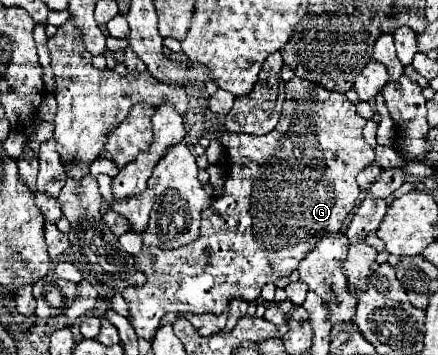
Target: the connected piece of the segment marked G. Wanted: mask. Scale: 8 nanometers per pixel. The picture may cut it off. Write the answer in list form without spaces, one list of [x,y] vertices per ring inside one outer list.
[[[293,77],[285,85],[285,91],[287,107],[279,117],[277,129],[261,137],[233,135],[227,131],[219,137],[233,163],[227,167],[223,197],[215,199],[213,205],[203,211],[201,235],[197,241],[175,251],[159,251],[143,245],[137,257],[133,257],[137,271],[145,273],[147,281],[139,287],[127,287],[121,295],[127,301],[137,337],[151,339],[159,321],[169,311],[217,315],[229,305],[231,297],[243,297],[245,301],[257,299],[265,283],[291,275],[307,251],[311,251],[325,233],[343,229],[345,219],[355,209],[359,197],[355,177],[375,159],[373,149],[361,135],[367,121],[343,93],[325,91],[325,87],[317,87],[305,79]]]

